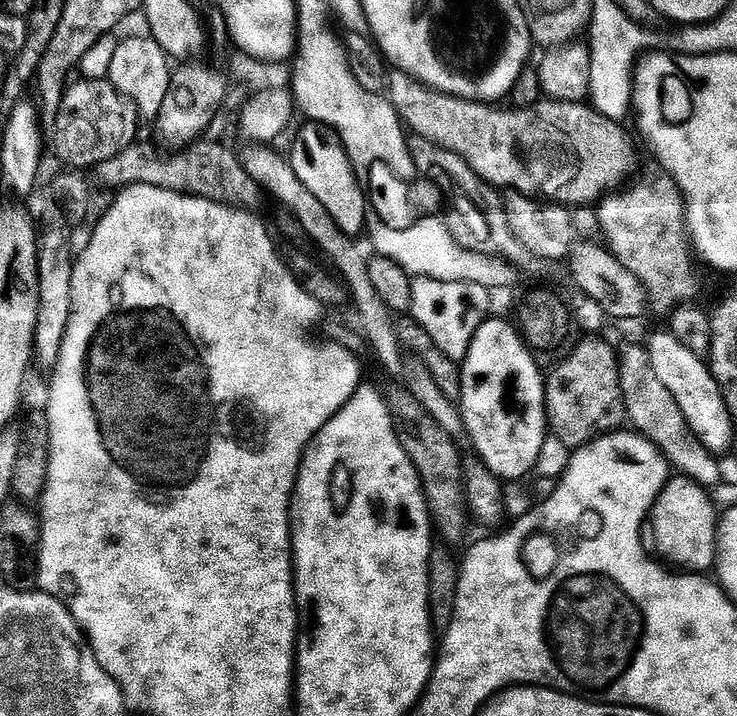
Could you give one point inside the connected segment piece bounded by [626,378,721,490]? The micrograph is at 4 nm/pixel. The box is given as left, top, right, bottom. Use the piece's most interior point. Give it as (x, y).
(652, 407)

